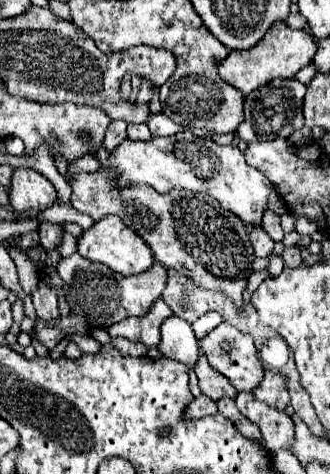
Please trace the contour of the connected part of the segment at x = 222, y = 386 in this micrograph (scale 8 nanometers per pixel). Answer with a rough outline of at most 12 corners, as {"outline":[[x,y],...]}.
{"outline":[[203,353],[197,359],[201,393],[217,401],[235,399],[237,391],[223,373],[207,363]]}

